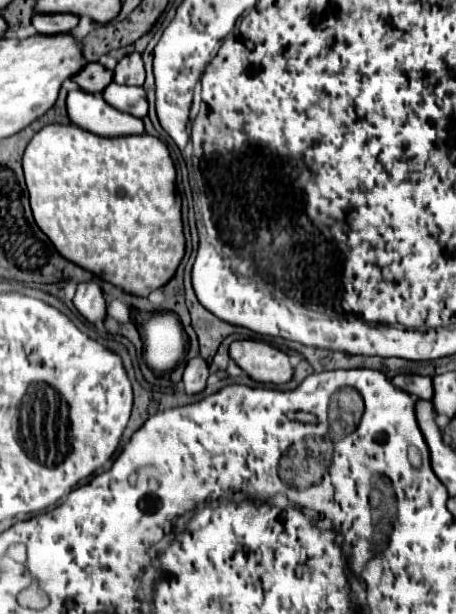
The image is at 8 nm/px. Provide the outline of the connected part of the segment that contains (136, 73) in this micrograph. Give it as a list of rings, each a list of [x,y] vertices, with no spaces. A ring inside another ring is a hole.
[[[128,54],[124,56],[116,70],[114,70],[114,82],[118,84],[130,84],[130,86],[142,86],[144,84],[144,64],[140,54]]]

